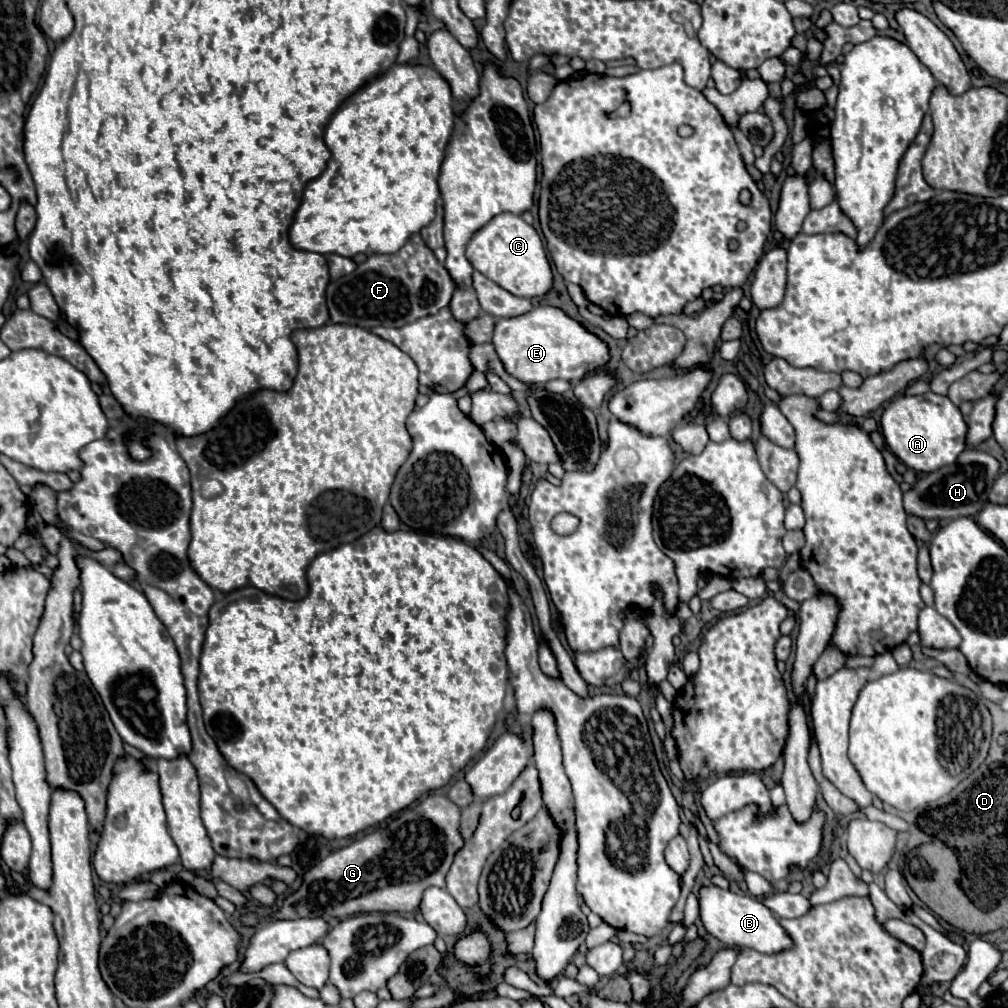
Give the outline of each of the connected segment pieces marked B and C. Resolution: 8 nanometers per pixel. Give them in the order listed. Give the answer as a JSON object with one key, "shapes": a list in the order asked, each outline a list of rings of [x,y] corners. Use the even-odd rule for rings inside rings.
{"shapes":[[[[716,885],[700,889],[700,917],[706,931],[718,937],[728,947],[754,949],[764,955],[776,955],[794,947],[792,937],[780,925],[780,919],[758,899],[750,895],[738,895],[732,891],[718,889]]],[[[500,213],[478,229],[466,245],[466,257],[474,269],[516,297],[542,297],[554,285],[554,275],[540,235],[520,215]]]]}

